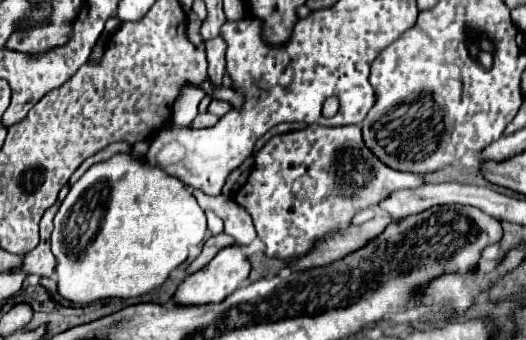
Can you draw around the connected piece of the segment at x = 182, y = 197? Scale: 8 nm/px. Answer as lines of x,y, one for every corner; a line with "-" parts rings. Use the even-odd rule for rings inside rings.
130,152
114,154
110,160
98,162
88,168
86,174
76,184
72,184
54,218
52,252
58,258
58,292
66,300
82,306
112,296
132,298
146,294
152,288
158,288
170,276
170,272
188,258
190,248
198,246
204,240
204,232
204,210
176,176
170,176
156,164
148,162
146,156
134,156
-
94,216
98,222
96,234
88,236
90,240
86,240
84,244
84,234
92,226

